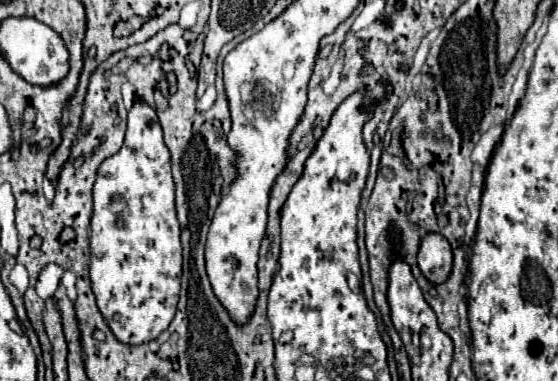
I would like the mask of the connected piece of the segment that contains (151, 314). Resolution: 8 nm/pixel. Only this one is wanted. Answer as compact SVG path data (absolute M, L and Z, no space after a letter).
M136 102L128 112L128 130L122 148L106 158L98 168L93 186L93 212L90 224L90 282L100 314L114 336L124 344L142 344L154 340L174 318L180 274L182 246L180 224L174 208L174 180L170 172L170 152L162 140L162 128L156 110L146 102Z

